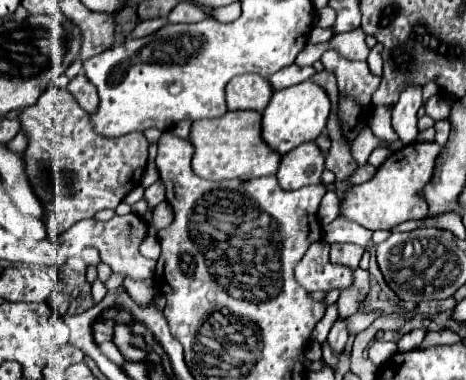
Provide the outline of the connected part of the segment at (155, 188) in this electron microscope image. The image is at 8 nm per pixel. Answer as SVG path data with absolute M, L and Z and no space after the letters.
M156 182L156 184L152 184L150 188L146 188L144 198L146 198L146 200L148 200L148 204L150 204L150 212L146 212L144 220L146 220L146 222L150 222L152 208L154 208L154 206L158 206L158 204L164 200L164 186L162 186L162 182Z

